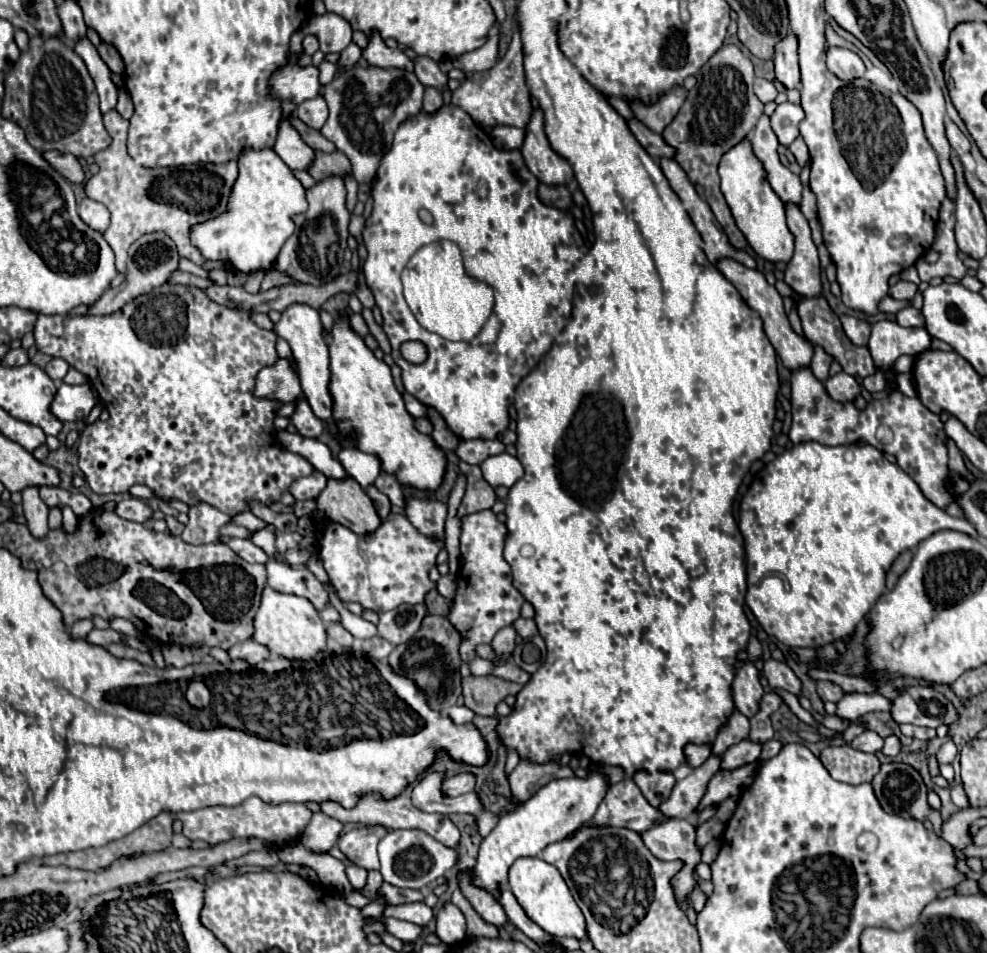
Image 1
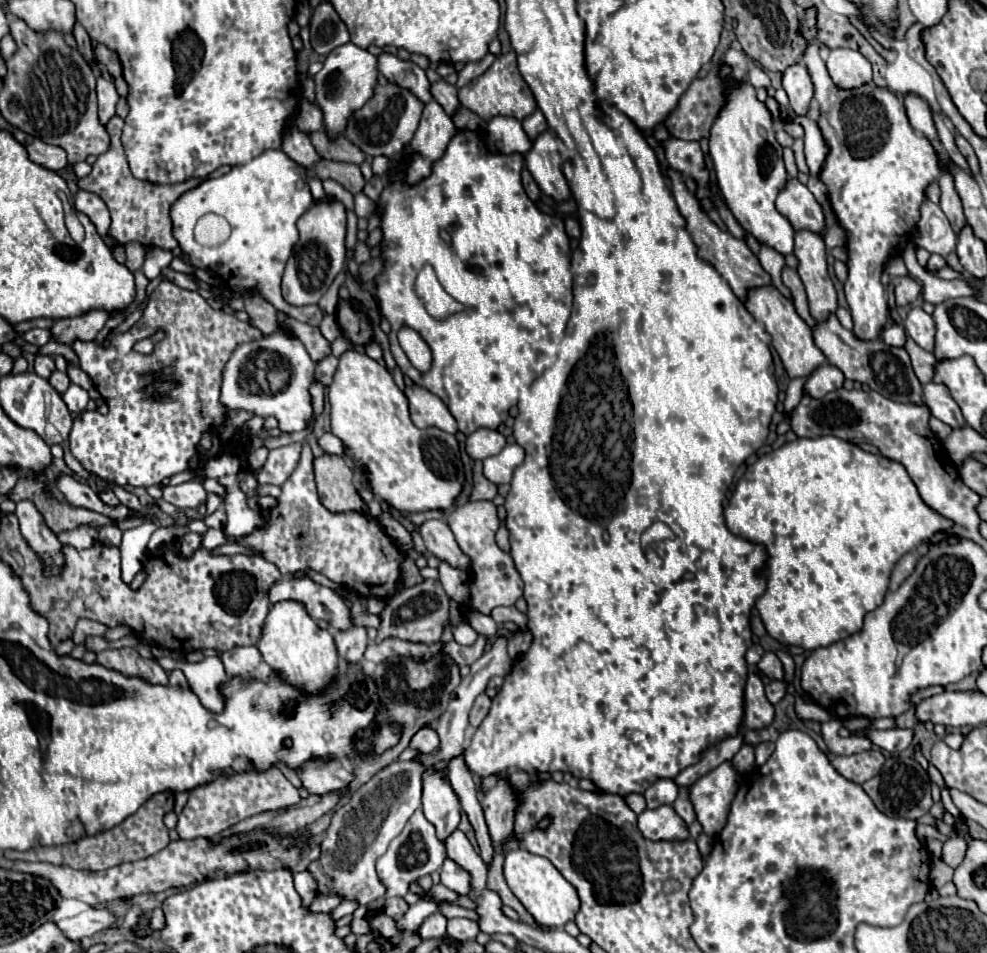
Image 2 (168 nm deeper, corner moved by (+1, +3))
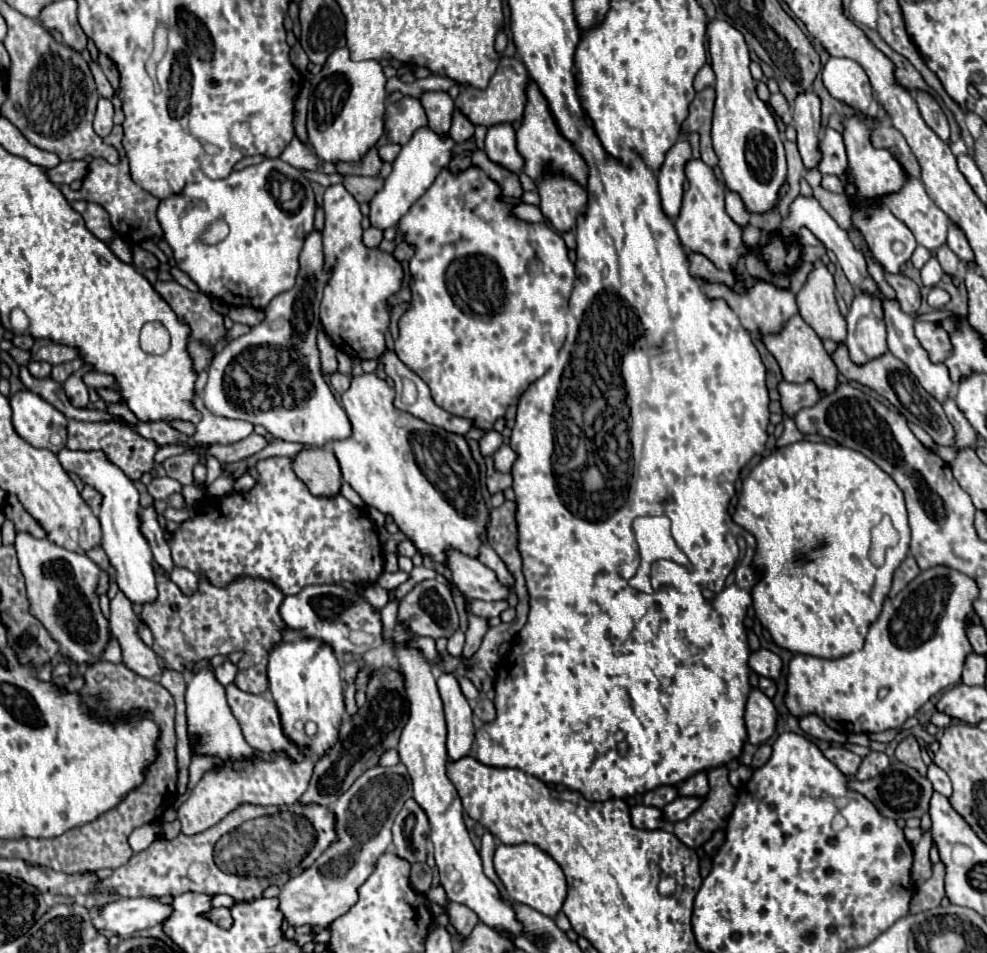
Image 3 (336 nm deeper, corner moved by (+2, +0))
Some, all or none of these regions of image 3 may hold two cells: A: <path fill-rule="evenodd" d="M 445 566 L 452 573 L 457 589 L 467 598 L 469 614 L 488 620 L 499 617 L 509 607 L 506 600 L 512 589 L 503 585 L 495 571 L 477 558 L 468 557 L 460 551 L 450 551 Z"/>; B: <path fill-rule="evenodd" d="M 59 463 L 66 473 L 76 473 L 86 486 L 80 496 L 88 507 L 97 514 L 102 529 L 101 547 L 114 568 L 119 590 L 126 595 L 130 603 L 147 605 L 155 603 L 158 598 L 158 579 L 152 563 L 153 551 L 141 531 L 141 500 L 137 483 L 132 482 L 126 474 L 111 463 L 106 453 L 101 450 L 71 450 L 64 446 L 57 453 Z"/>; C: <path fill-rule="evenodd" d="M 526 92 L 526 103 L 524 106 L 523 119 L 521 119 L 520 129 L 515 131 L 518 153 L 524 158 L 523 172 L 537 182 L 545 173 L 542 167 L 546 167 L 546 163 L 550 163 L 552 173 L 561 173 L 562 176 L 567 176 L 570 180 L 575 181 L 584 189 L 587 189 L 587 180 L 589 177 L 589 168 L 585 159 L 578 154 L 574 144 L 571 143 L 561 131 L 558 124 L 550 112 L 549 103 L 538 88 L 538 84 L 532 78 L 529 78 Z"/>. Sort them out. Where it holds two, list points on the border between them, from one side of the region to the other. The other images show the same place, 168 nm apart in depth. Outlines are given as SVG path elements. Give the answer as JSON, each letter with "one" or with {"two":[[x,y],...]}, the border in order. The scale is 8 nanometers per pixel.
{"A":{"two":[[467,600],[472,598],[486,601],[505,600]]},"B":{"two":[[86,484],[92,486],[101,495],[97,514]]},"C":"one"}

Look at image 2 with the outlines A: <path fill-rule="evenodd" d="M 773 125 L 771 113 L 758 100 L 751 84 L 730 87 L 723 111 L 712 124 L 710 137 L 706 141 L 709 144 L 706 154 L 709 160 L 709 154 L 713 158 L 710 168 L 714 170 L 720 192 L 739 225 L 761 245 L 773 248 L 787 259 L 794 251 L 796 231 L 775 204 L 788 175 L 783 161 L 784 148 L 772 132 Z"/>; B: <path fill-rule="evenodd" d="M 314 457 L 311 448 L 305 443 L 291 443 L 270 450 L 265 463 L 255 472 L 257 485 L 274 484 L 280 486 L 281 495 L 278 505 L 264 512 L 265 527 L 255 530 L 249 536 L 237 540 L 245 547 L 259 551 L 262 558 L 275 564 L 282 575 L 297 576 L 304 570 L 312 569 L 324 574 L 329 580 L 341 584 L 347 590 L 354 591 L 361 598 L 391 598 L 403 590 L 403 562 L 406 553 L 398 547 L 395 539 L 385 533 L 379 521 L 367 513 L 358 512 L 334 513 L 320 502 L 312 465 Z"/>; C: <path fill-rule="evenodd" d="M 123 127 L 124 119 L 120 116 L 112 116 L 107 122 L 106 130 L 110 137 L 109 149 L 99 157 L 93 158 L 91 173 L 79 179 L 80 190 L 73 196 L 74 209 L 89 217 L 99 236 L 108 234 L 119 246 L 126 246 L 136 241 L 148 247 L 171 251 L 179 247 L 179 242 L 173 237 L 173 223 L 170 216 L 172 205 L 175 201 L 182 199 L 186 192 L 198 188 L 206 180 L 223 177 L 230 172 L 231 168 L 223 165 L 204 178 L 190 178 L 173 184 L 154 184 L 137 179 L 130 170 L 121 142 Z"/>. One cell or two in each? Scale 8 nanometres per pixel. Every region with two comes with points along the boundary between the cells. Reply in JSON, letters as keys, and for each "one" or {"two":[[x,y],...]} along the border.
{"A":"one","B":{"two":[[304,443],[297,465],[281,486]]},"C":{"two":[[80,189],[92,191],[106,205],[110,217],[108,233]]}}

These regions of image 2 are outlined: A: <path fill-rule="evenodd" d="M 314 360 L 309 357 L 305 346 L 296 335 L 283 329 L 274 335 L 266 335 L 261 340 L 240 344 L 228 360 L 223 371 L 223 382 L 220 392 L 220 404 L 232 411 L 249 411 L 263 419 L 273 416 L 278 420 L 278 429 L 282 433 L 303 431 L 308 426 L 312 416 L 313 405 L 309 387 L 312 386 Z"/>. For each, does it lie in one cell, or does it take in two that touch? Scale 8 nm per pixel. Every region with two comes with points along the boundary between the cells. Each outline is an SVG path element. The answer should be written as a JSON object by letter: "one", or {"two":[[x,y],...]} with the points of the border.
{"A":"one"}

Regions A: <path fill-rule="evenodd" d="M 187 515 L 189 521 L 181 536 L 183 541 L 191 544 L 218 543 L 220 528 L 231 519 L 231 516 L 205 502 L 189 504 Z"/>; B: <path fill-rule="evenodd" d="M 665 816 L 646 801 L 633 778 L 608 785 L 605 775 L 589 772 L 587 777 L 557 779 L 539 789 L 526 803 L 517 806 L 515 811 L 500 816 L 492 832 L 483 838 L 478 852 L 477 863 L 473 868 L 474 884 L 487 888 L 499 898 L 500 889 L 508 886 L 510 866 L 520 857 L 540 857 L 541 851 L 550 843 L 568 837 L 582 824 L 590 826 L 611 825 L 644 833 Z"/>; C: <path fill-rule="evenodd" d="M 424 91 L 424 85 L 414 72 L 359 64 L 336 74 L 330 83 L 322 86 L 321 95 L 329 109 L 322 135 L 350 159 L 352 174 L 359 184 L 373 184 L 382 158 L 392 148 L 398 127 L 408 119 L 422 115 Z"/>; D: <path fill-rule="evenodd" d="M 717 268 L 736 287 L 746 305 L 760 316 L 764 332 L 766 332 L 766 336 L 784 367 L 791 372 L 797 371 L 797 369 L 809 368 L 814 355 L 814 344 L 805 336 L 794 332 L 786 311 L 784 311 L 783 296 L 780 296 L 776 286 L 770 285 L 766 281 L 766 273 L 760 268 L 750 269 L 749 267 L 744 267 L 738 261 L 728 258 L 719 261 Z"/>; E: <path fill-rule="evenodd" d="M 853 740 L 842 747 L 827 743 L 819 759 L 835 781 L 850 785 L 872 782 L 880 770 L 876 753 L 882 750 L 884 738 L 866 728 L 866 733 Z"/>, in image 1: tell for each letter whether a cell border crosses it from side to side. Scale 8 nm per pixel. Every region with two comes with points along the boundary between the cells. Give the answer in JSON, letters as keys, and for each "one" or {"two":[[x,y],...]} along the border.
{"A":"one","B":{"two":[[608,785],[595,813],[587,823]]},"C":"one","D":"one","E":{"two":[[850,745],[858,750],[875,754]]}}

